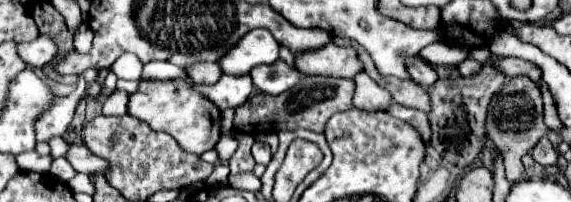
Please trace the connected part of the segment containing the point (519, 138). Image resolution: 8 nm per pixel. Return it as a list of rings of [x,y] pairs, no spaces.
[[[527,76],[511,78],[509,84],[505,84],[489,102],[487,110],[487,122],[485,122],[487,138],[491,138],[497,146],[497,150],[505,158],[505,172],[509,182],[519,182],[523,180],[523,164],[521,158],[531,152],[531,148],[551,132],[551,128],[545,126],[543,122],[543,102],[541,102],[541,92],[539,86],[529,80]]]

